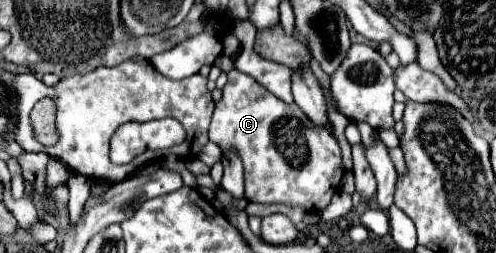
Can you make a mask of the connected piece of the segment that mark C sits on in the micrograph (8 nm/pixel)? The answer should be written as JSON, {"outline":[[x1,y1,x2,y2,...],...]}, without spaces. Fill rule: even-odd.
{"outline":[[231,70,227,76,229,82,223,88,223,100,217,102,209,126,209,140,215,142,223,152,231,150,241,158,245,168,245,198,259,204,301,206,307,212,321,212,327,208,333,194,339,190,345,172,341,164,341,148,333,134,319,130,319,126,315,126,299,106,281,102,251,76,239,70]]}

